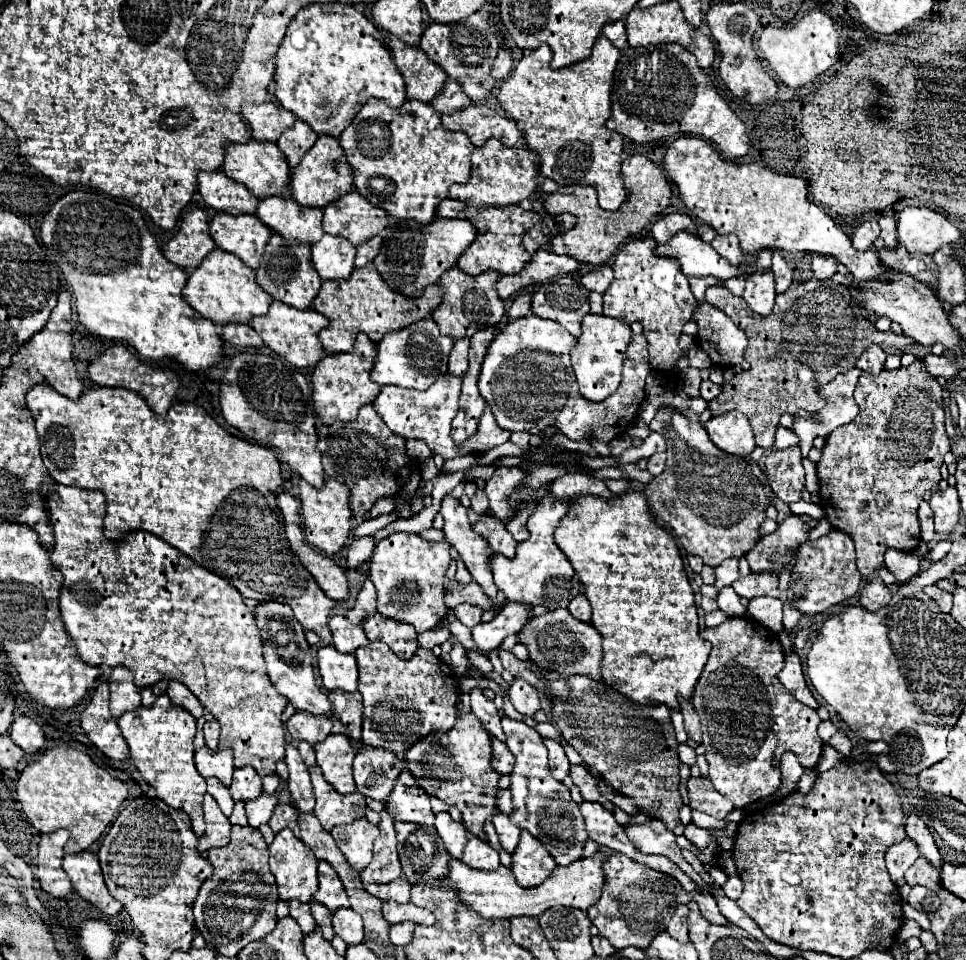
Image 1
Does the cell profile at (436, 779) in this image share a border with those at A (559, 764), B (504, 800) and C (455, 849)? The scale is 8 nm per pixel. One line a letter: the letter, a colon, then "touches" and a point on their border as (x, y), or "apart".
A: apart
B: touches (494, 800)
C: touches (466, 829)

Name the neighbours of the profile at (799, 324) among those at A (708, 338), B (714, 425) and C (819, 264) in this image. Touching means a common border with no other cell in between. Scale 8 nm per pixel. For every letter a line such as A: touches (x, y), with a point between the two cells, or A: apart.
A: touches (734, 324)
B: touches (746, 418)
C: touches (820, 280)

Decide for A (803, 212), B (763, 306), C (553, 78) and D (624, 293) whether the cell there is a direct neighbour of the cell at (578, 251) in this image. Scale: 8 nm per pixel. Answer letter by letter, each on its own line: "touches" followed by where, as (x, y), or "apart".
A: touches (667, 177)
B: apart
C: touches (597, 192)
D: touches (615, 254)

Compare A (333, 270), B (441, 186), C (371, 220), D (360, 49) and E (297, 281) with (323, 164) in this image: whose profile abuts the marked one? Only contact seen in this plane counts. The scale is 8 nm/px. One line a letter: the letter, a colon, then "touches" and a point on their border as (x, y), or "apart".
A: apart
B: touches (347, 162)
C: touches (338, 199)
D: touches (328, 134)
E: apart

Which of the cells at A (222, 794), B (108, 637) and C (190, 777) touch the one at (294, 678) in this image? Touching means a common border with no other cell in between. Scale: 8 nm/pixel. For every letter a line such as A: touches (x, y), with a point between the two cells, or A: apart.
A: apart
B: touches (265, 662)
C: apart

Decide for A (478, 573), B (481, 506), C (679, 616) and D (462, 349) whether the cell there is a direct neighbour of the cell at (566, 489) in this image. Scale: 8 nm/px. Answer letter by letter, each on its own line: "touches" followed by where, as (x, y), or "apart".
A: apart
B: apart
C: touches (593, 496)
D: apart

